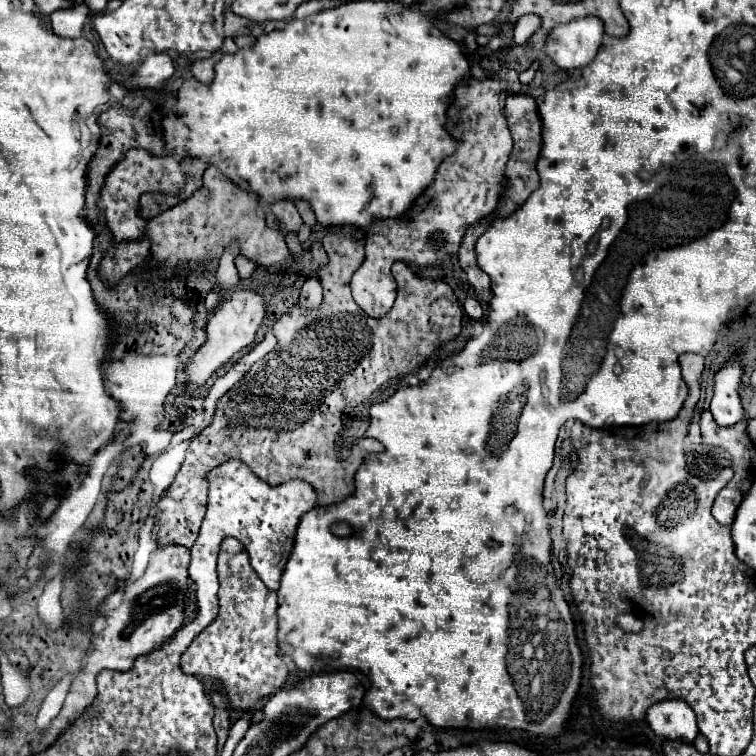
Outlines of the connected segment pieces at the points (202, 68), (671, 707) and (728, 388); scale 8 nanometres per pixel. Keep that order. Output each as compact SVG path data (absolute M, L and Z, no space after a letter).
M214 52L210 58L194 62L194 66L192 66L194 78L198 78L198 80L204 82L204 84L210 84L210 82L214 80L214 66L216 66L216 62L218 62L220 58L222 58L222 52Z
M672 698L650 706L646 712L646 720L650 728L662 738L694 742L698 734L696 714L684 700Z
M736 358L728 360L726 366L716 374L710 412L718 426L732 426L742 420L742 404L738 396L740 376L742 376L742 364Z

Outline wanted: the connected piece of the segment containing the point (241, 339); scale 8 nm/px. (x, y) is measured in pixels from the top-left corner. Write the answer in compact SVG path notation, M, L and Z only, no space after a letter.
M234 290L230 294L230 298L226 298L218 304L218 308L214 310L214 314L210 316L208 326L206 326L206 332L208 332L206 344L194 354L194 358L190 358L190 362L186 366L186 376L190 380L190 386L188 386L186 394L176 398L176 408L178 408L180 416L186 414L184 404L190 398L190 394L198 388L198 384L212 378L212 374L218 368L222 368L226 362L230 362L230 358L234 354L238 354L242 348L252 344L254 334L256 334L262 318L264 318L264 298L256 290Z

